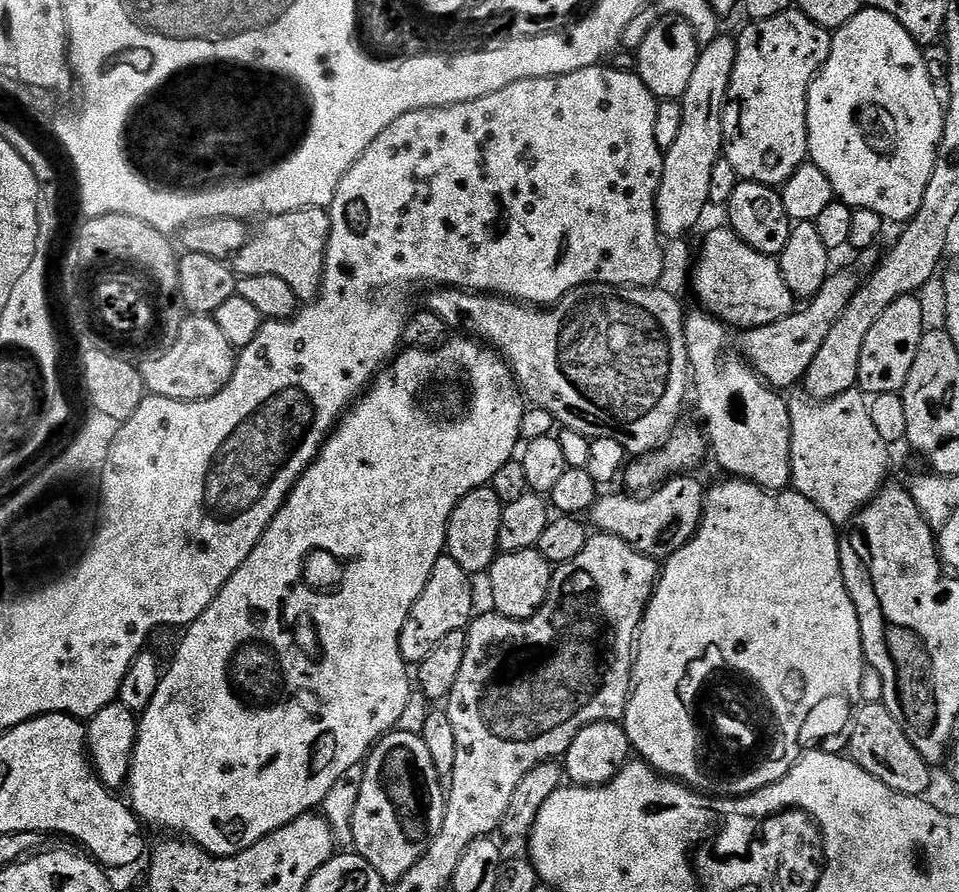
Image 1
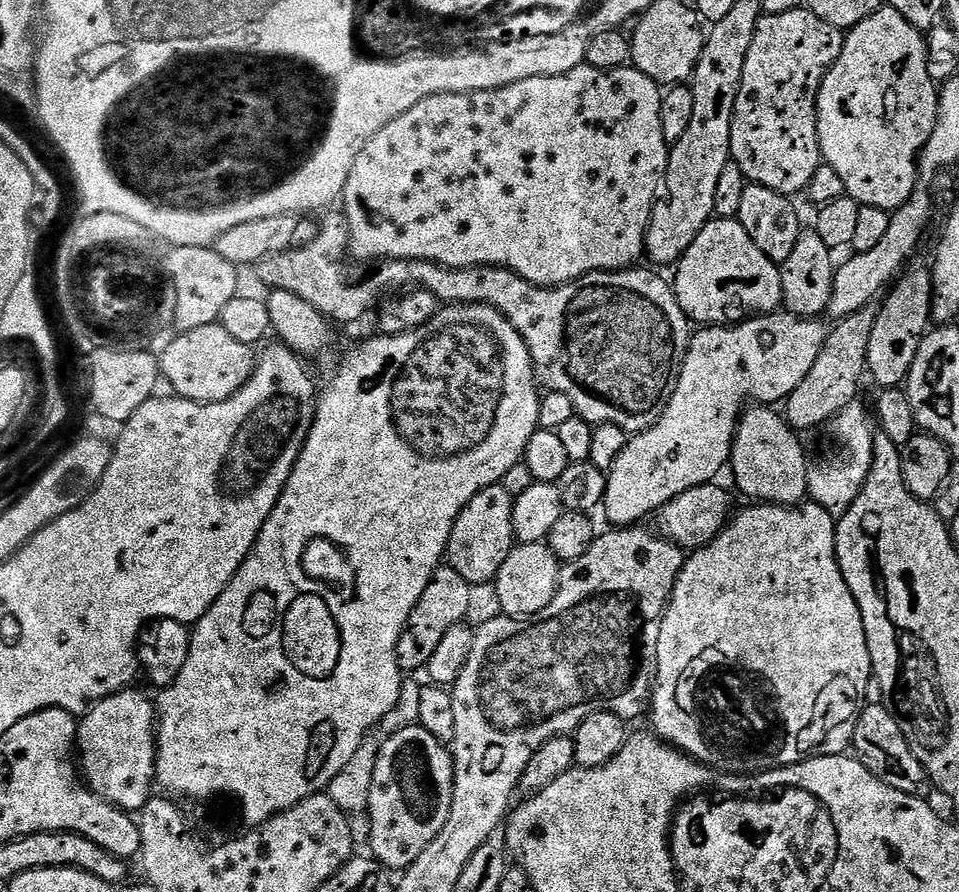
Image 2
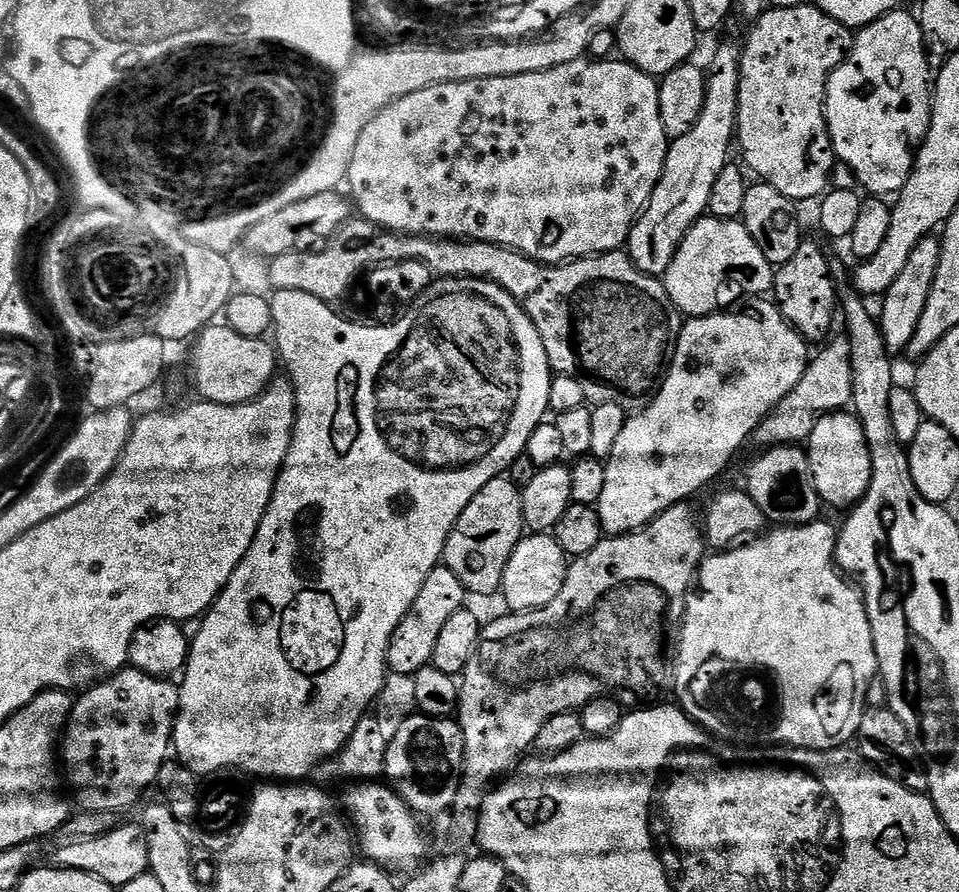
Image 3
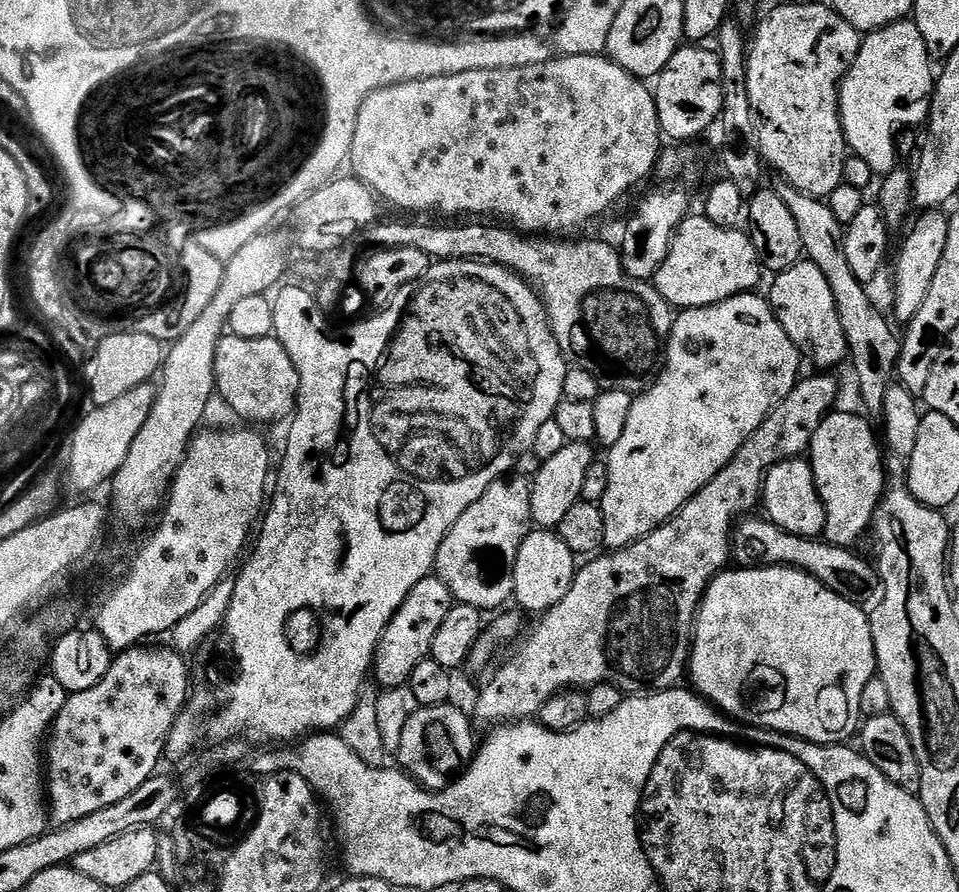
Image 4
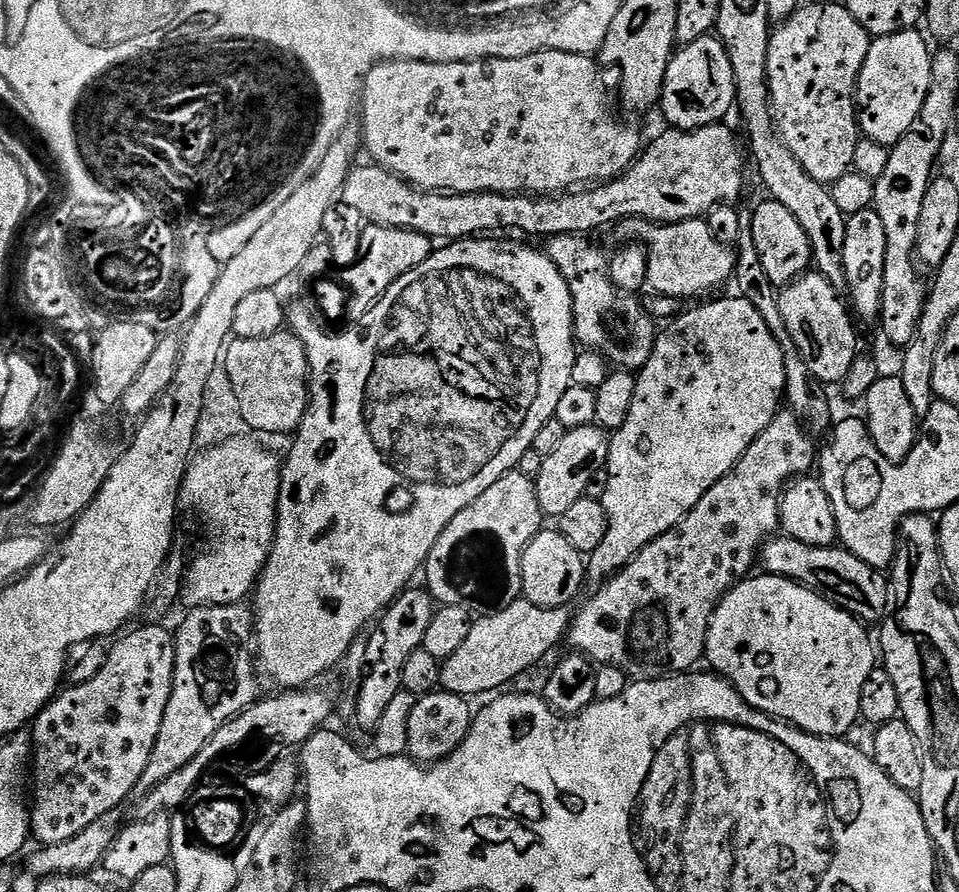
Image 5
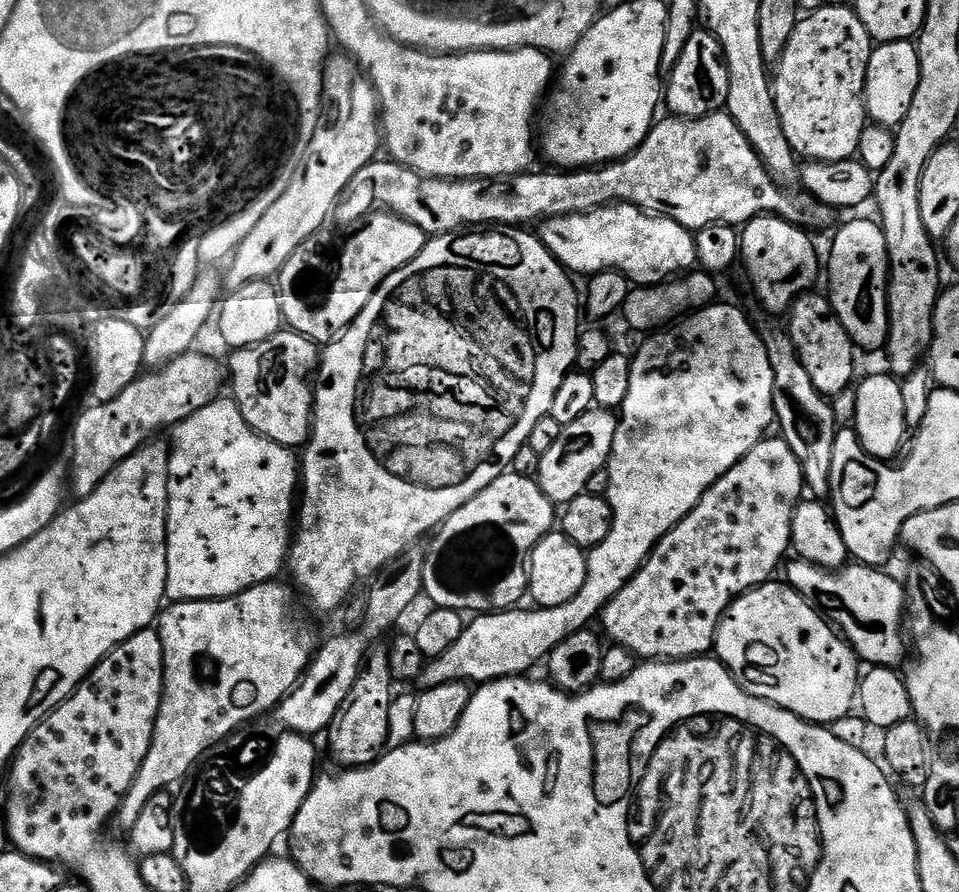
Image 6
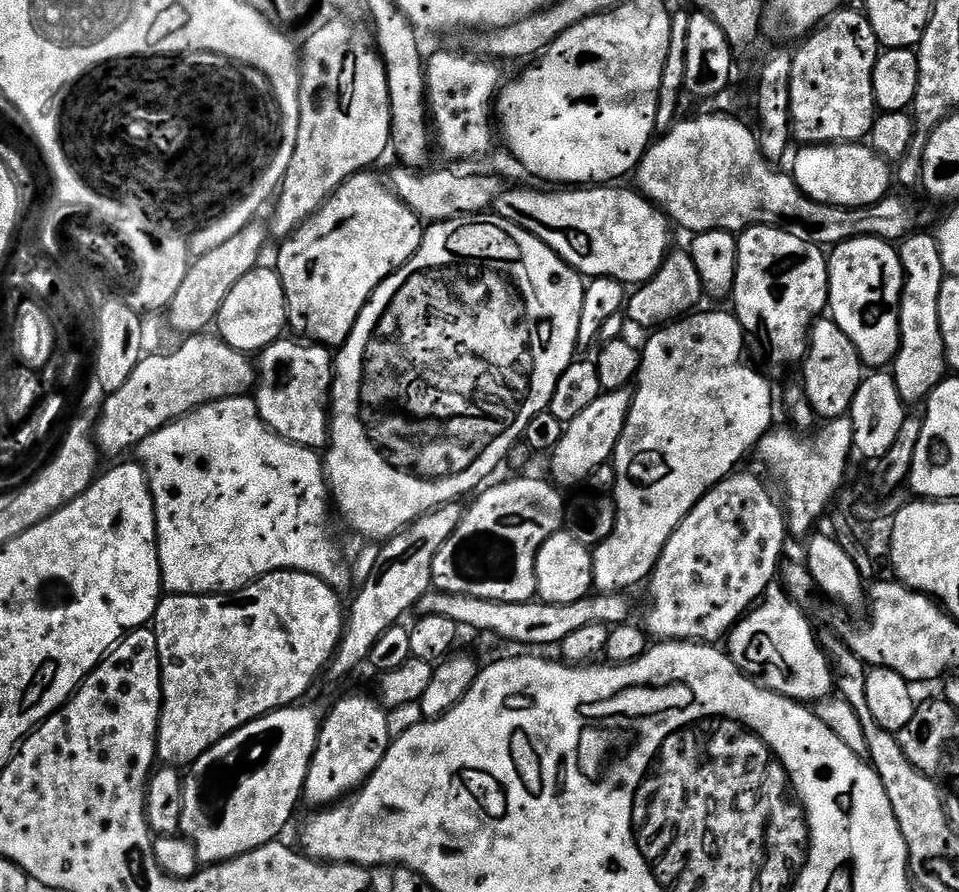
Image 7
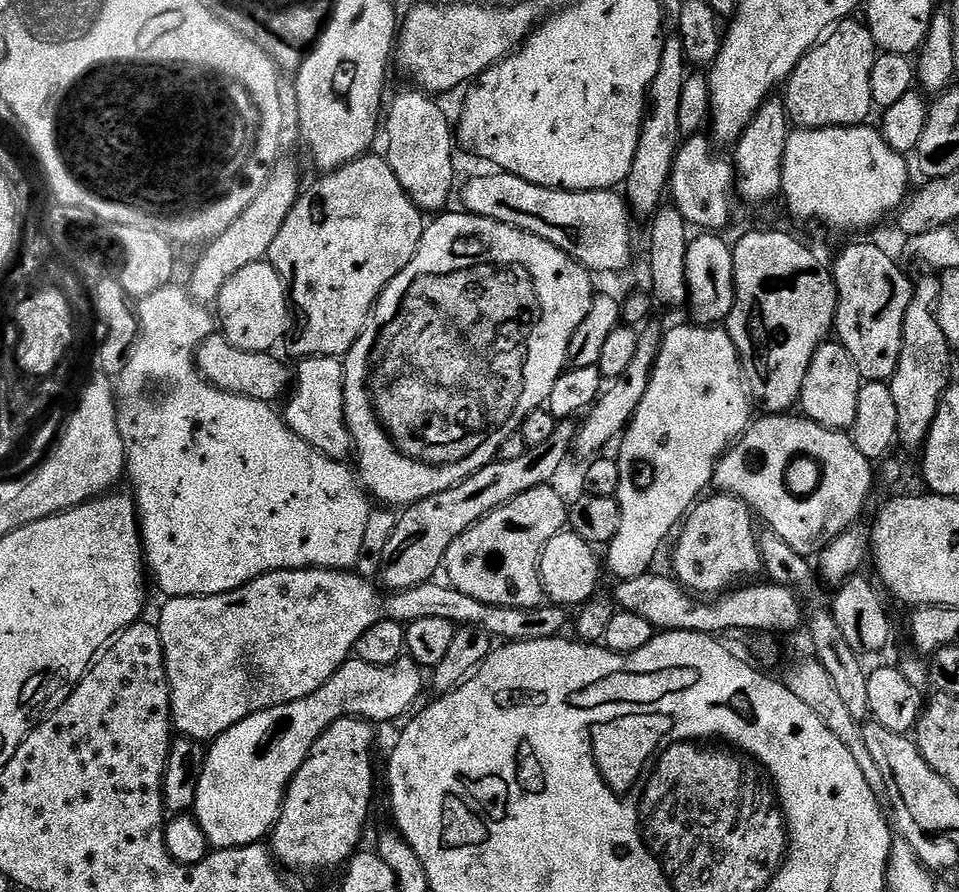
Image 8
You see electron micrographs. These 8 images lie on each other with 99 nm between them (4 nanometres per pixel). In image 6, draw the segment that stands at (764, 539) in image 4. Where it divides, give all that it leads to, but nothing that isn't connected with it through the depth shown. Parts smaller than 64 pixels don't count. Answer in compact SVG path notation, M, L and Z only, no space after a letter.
M799 558L793 559L793 561L792 565L790 565L791 563L787 565L787 568L789 567L789 581L787 580L787 583L789 585L792 583L800 591L798 593L799 599L807 607L808 604L812 607L809 609L815 610L823 616L848 641L848 645L855 650L857 657L865 665L899 669L905 663L906 636L902 631L902 625L906 620L906 588L901 581L899 584L888 573L888 570L873 568L866 564L852 562L839 570L833 570L831 568L819 568Z

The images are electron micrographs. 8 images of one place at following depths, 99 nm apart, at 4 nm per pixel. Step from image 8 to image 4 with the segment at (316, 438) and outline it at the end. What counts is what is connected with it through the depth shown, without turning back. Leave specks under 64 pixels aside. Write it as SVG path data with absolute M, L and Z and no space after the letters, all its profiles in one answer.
M226 334L218 342L216 355L216 391L219 399L224 399L238 415L241 421L257 420L260 424L268 424L271 420L291 417L296 410L296 395L300 393L298 370L294 370L294 362L290 362L290 354L286 354L286 346L278 342L275 335L266 338L238 338Z

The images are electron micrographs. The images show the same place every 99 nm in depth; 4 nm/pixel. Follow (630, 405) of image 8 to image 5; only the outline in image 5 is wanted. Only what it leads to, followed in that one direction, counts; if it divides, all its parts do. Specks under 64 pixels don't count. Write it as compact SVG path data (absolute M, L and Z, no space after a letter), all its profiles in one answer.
M596 424L569 428L565 431L562 442L554 449L554 454L544 457L542 474L536 479L538 506L544 511L545 517L559 518L566 514L566 509L574 506L585 496L590 486L590 478L598 474L598 470L608 462L609 433Z

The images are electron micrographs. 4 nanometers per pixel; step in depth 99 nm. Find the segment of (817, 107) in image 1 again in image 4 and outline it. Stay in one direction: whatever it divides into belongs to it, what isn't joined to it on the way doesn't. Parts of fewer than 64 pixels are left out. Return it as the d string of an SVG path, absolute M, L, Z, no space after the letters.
M911 19L899 20L885 28L879 28L877 32L867 33L860 41L860 49L858 50L858 58L854 58L854 62L850 66L850 70L844 75L844 81L840 84L840 126L844 131L844 140L848 144L849 153L858 158L862 158L862 162L866 162L866 166L870 166L873 174L887 174L897 167L896 160L896 132L900 132L903 128L912 128L915 124L923 125L927 121L932 110L932 94L934 91L934 61L928 56L926 44L922 40L922 34L919 33L918 26Z

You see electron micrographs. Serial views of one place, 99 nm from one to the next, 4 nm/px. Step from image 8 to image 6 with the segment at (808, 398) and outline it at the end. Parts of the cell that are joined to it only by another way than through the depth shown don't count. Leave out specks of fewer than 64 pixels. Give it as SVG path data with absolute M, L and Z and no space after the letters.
M805 294L792 305L786 327L792 335L802 366L810 374L810 381L823 397L833 398L832 396L842 395L848 387L848 391L853 387L852 375L856 372L857 353L852 339L846 334L836 311L832 309L831 299L827 295L812 295Z

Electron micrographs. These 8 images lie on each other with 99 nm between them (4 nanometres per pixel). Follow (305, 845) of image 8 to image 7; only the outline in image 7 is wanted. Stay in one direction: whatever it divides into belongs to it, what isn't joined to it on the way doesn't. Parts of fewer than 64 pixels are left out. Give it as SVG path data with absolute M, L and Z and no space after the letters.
M375 695L344 696L323 717L310 770L304 783L303 803L331 806L351 797L374 774L393 738L389 731L389 709Z

